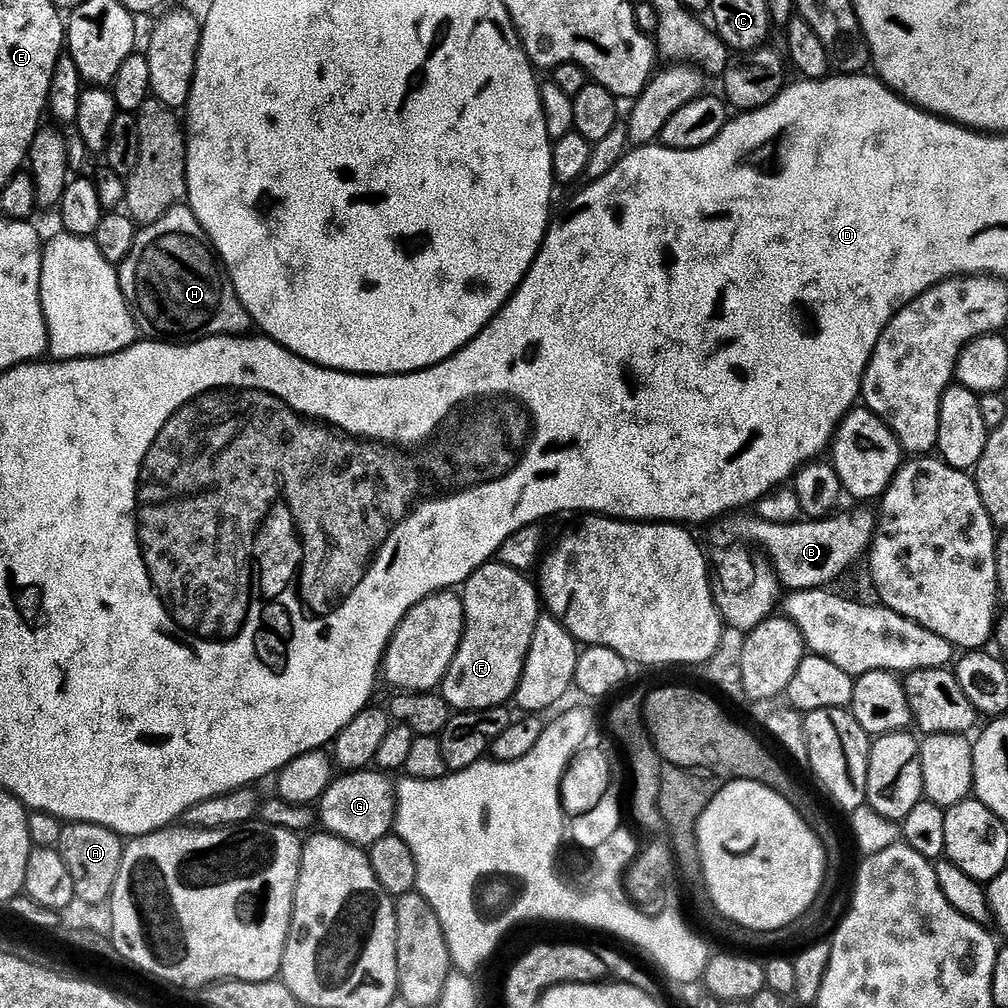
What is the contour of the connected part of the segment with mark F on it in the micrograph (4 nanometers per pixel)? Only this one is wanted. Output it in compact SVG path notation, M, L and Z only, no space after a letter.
M489 562L464 581L464 633L454 654L454 662L450 662L438 689L452 710L490 710L507 705L515 697L530 642L542 615L542 597L537 585L533 581L531 584L528 578L515 568Z

